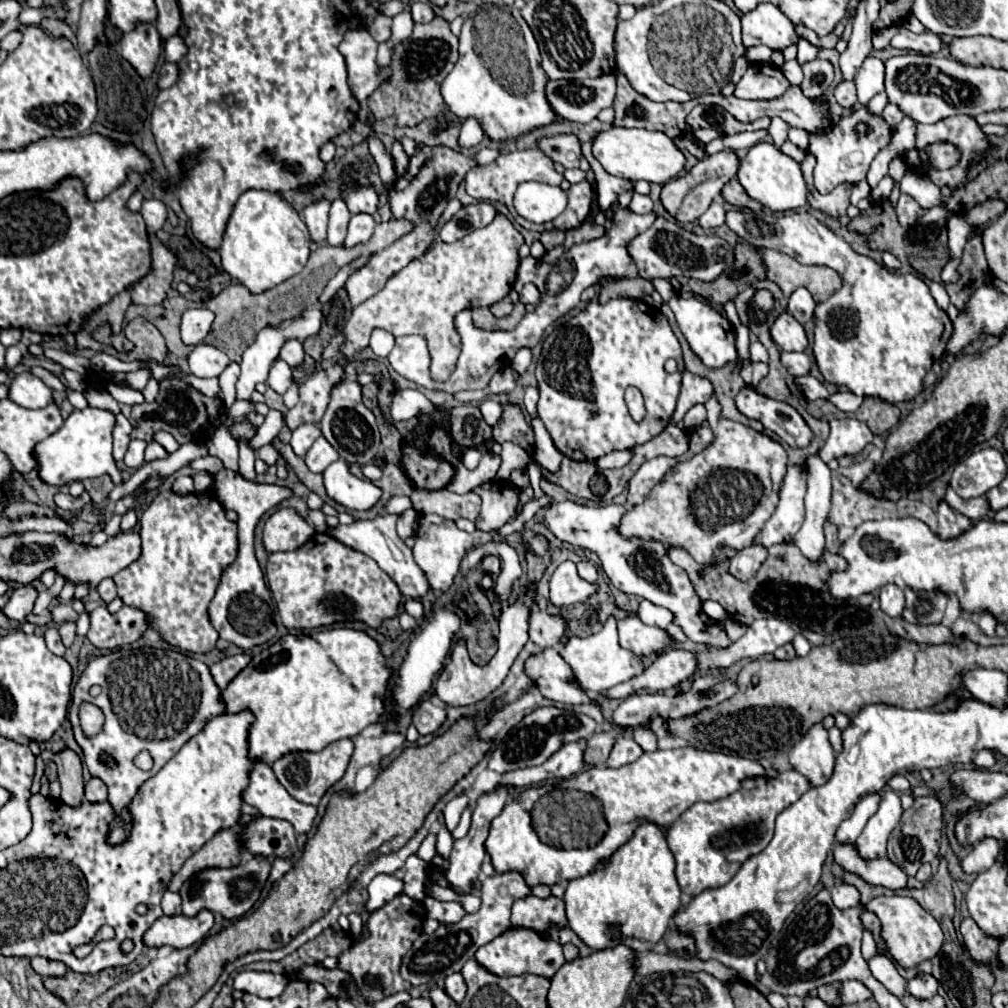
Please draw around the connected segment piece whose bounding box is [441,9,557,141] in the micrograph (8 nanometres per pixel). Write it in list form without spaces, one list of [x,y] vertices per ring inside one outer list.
[[[511,9],[511,17],[515,21],[519,21],[521,25],[521,33],[525,39],[525,53],[529,59],[529,69],[531,69],[531,85],[527,89],[525,95],[515,95],[511,93],[505,85],[501,85],[489,71],[489,67],[485,65],[485,61],[473,51],[473,21],[467,19],[463,23],[463,31],[459,35],[459,61],[455,63],[455,69],[445,77],[445,81],[441,83],[441,95],[445,99],[445,103],[451,109],[453,119],[465,121],[467,117],[475,117],[481,121],[485,133],[491,137],[491,141],[505,141],[505,139],[513,139],[519,137],[523,133],[529,133],[535,127],[547,125],[551,121],[555,121],[555,113],[549,107],[545,93],[543,93],[543,85],[545,85],[545,71],[541,69],[541,55],[539,55],[539,47],[537,41],[529,29],[529,25],[523,21],[523,17],[519,15],[517,9]]]

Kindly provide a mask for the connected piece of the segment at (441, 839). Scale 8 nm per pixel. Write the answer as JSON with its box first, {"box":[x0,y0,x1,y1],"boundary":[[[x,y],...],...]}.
{"box":[437,829,453,859],"boundary":[[[441,829],[439,835],[437,835],[437,855],[443,857],[443,859],[449,859],[449,853],[451,853],[451,847],[453,847],[453,837],[447,829]]]}

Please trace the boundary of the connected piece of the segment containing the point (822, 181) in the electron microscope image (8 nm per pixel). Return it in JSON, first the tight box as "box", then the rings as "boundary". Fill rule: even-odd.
{"box":[809,105,891,193],"boundary":[[[865,105],[859,109],[849,109],[847,115],[841,115],[837,121],[831,121],[821,133],[809,133],[809,153],[815,155],[817,165],[813,171],[815,189],[819,193],[829,193],[841,183],[859,183],[865,179],[873,157],[889,143],[891,127],[885,123],[883,117],[873,115]],[[855,123],[867,123],[871,127],[869,135],[857,135]]]}

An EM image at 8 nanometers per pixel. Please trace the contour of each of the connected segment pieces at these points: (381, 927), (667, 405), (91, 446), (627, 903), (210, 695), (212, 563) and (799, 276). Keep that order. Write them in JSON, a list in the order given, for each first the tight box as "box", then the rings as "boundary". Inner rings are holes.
[{"box":[337,893,423,1003],"boundary":[[[401,893],[393,901],[389,901],[387,907],[381,907],[377,913],[371,913],[367,921],[369,935],[365,935],[365,939],[357,941],[357,945],[353,945],[345,953],[341,953],[341,957],[337,957],[337,965],[355,977],[361,995],[369,1003],[411,989],[411,985],[405,979],[401,979],[399,965],[411,943],[423,933],[423,919],[423,903]]]},{"box":[535,297,683,461],"boundary":[[[625,297],[607,301],[605,305],[593,301],[569,321],[557,325],[543,341],[543,351],[535,369],[537,387],[541,391],[537,413],[545,423],[555,447],[565,457],[575,461],[593,461],[611,451],[631,449],[635,445],[647,443],[653,437],[657,437],[665,429],[665,425],[669,425],[671,415],[675,411],[681,373],[683,373],[681,345],[675,333],[671,331],[665,315],[659,309],[647,305],[645,301],[625,299]],[[669,357],[673,357],[679,365],[677,373],[671,375],[665,373],[663,369]],[[627,387],[637,387],[643,395],[647,413],[641,423],[635,423],[631,419],[631,413],[625,405],[623,395]]]},{"box":[35,407,123,485],"boundary":[[[85,407],[81,411],[73,411],[63,427],[41,441],[35,449],[35,459],[39,463],[39,475],[49,485],[65,485],[71,481],[83,481],[91,477],[109,475],[115,485],[121,485],[123,479],[121,473],[111,457],[111,445],[113,445],[113,427],[115,427],[115,415],[107,409],[99,407]]]},{"box":[563,821,681,953],"boundary":[[[649,821],[641,823],[633,837],[605,859],[601,867],[581,879],[569,881],[563,901],[569,927],[587,947],[599,951],[625,943],[637,953],[651,951],[669,927],[673,913],[681,907],[675,859],[663,829]]]},{"box":[69,647,225,845],"boundary":[[[133,647],[101,655],[87,665],[73,687],[69,719],[75,739],[83,749],[83,759],[89,773],[99,777],[109,789],[107,801],[115,811],[115,819],[107,831],[109,845],[123,845],[129,839],[133,825],[129,805],[137,795],[137,787],[153,777],[193,735],[207,725],[207,721],[223,711],[225,701],[221,701],[221,689],[217,689],[209,667],[185,653],[173,649]],[[93,685],[101,687],[97,697],[89,697],[89,689]],[[85,701],[97,705],[105,715],[105,725],[95,737],[87,737],[79,725],[79,705]],[[143,749],[147,749],[155,761],[151,771],[141,771],[133,763],[135,755]],[[101,755],[111,757],[115,765],[107,765]]]},{"box":[113,489,237,653],"boundary":[[[161,489],[151,501],[151,505],[145,509],[143,517],[139,519],[139,525],[141,525],[139,535],[143,539],[143,553],[135,563],[131,563],[113,577],[119,597],[123,599],[125,605],[137,607],[147,615],[151,615],[153,629],[167,643],[191,653],[207,653],[215,649],[219,635],[209,621],[207,607],[215,595],[223,569],[231,565],[237,557],[237,523],[227,521],[221,503],[215,497],[211,497],[211,493],[179,497],[169,489]]]},{"box":[755,247,841,301],"boundary":[[[755,247],[761,253],[761,261],[767,269],[767,279],[777,283],[785,297],[789,297],[797,287],[805,287],[815,301],[825,301],[841,287],[839,275],[829,267],[815,267],[815,265],[801,265],[795,259],[771,251]]]}]

